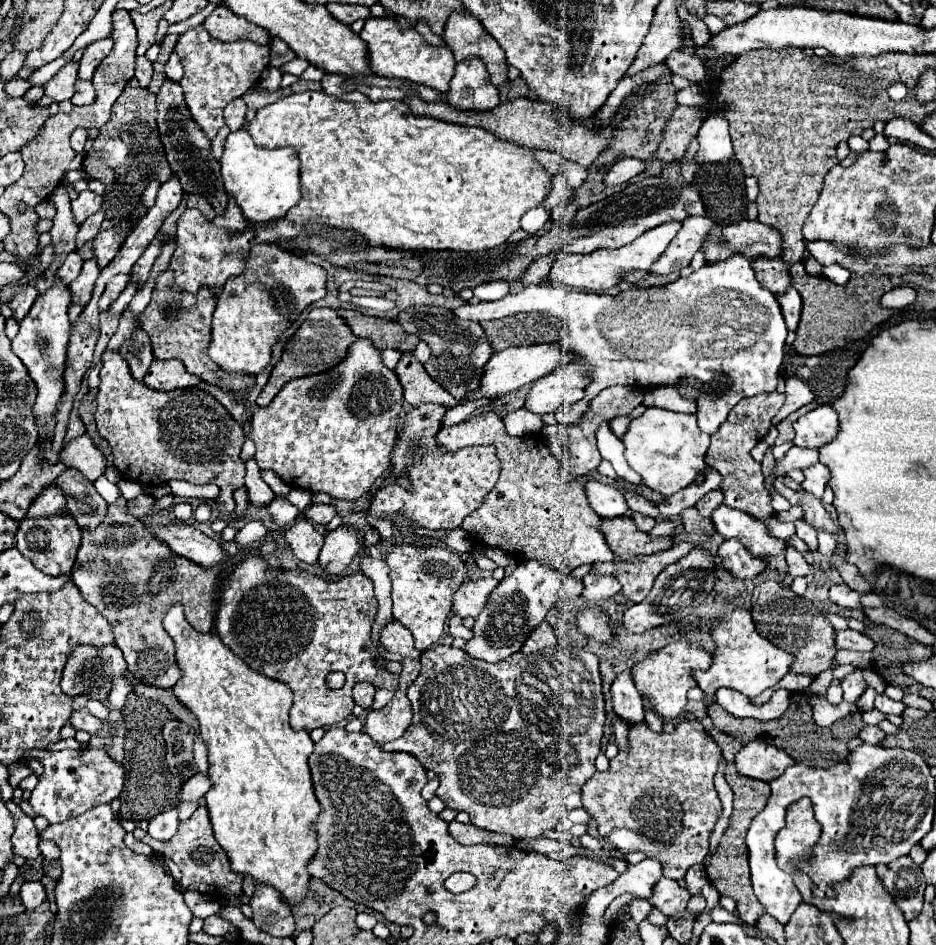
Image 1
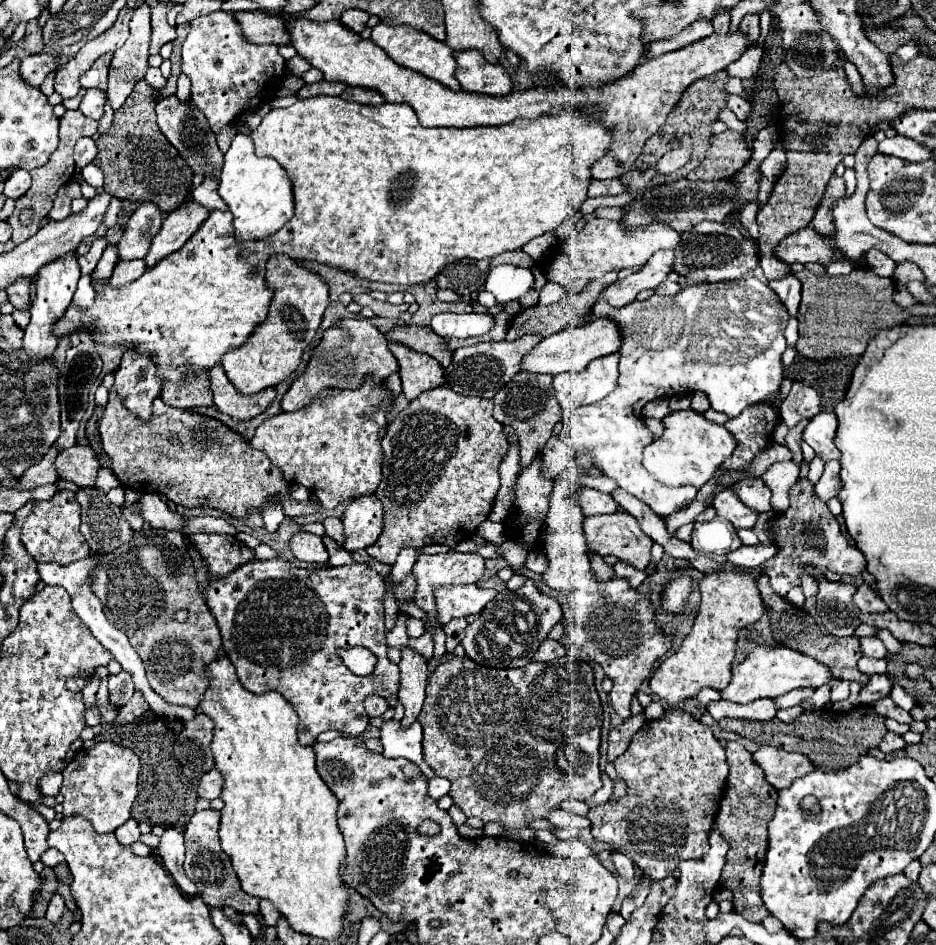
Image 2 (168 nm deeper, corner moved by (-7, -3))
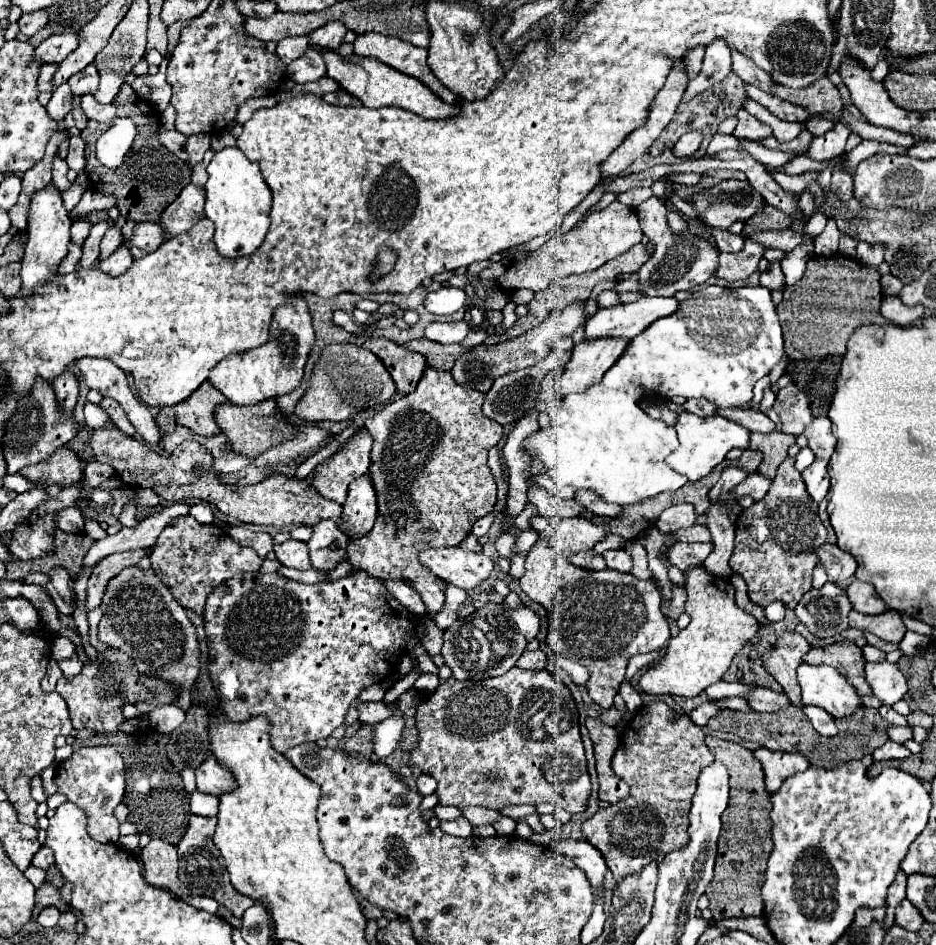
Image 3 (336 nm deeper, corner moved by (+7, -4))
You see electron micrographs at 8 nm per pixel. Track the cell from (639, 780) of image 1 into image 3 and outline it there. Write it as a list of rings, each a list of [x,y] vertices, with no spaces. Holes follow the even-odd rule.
[[[652,701],[642,705],[622,731],[620,747],[614,753],[614,773],[630,785],[626,805],[598,809],[582,823],[582,835],[608,863],[616,881],[638,873],[650,861],[658,861],[674,849],[682,849],[688,839],[688,811],[696,791],[700,771],[714,761],[704,743],[706,733],[688,715],[674,713],[666,703]]]

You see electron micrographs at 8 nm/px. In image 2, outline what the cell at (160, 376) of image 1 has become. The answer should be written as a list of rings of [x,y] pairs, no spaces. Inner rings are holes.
[[[204,376],[204,378],[196,380],[196,384],[188,384],[188,388],[172,388],[172,384],[164,384],[162,386],[162,400],[168,406],[180,408],[180,410],[194,410],[200,406],[214,408],[210,378]]]

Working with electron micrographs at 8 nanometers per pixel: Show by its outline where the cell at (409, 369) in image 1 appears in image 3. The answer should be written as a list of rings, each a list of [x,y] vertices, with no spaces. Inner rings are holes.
[[[372,337],[362,347],[376,353],[376,357],[382,359],[396,383],[398,393],[406,395],[416,389],[422,373],[426,371],[426,361],[420,353],[408,351],[406,347],[384,337]]]

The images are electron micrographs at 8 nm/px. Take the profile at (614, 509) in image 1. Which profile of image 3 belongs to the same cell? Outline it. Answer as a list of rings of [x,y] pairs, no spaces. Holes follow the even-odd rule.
[[[532,487],[528,489],[528,501],[536,505],[538,515],[542,517],[580,517],[586,513],[586,507],[580,505],[576,499],[560,499],[550,495],[542,487]]]

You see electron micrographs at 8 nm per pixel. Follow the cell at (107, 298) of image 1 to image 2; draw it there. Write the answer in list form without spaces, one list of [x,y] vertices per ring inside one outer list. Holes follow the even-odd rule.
[[[118,260],[112,276],[110,276],[110,284],[114,288],[120,288],[128,282],[134,282],[136,278],[140,278],[146,270],[144,260]]]

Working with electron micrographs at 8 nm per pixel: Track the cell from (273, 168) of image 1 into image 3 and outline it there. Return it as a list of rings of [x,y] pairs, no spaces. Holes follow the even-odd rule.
[[[224,147],[214,153],[208,165],[206,183],[206,217],[214,221],[214,243],[224,257],[242,257],[254,253],[270,227],[272,191],[266,185],[260,167],[244,157],[238,147]]]

